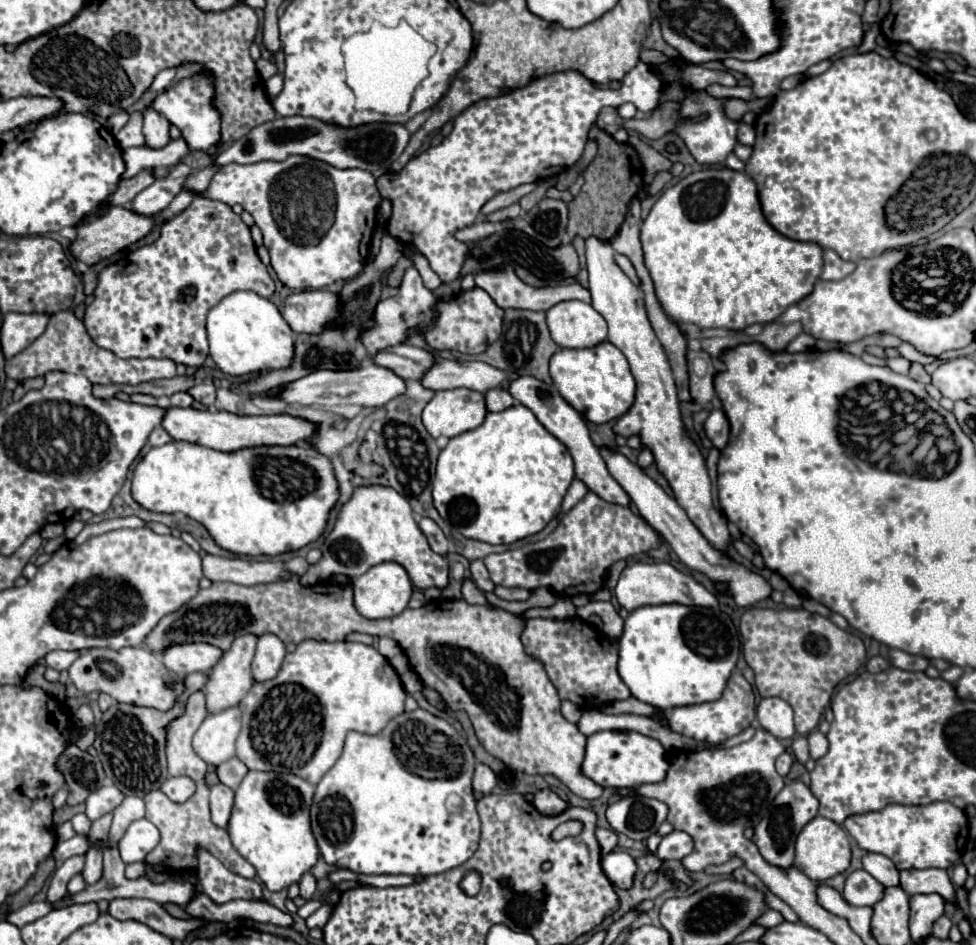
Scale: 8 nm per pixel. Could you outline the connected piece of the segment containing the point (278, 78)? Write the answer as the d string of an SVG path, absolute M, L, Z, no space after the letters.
M276 73L276 75L272 75L272 77L266 81L266 93L268 93L268 99L274 101L276 95L278 95L280 91L282 91L282 75Z

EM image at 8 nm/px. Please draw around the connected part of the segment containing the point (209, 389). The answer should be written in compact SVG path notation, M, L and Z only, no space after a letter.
M202 381L202 383L194 385L194 387L190 387L190 389L188 389L188 395L192 395L194 401L198 401L198 403L202 403L202 405L208 407L208 405L212 405L214 399L216 399L216 387L214 387L214 383L210 383L210 381Z

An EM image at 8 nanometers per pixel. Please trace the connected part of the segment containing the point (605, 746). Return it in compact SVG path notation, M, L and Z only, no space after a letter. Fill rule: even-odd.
M600 731L588 737L582 773L602 787L636 789L644 783L664 781L668 767L670 763L666 759L666 751L656 739L636 731Z

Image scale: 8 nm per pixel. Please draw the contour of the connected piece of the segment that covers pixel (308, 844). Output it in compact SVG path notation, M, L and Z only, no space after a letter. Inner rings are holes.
M248 771L236 789L236 801L228 823L228 835L236 851L254 865L270 891L298 883L320 855L310 829L310 805L316 787L296 775Z

